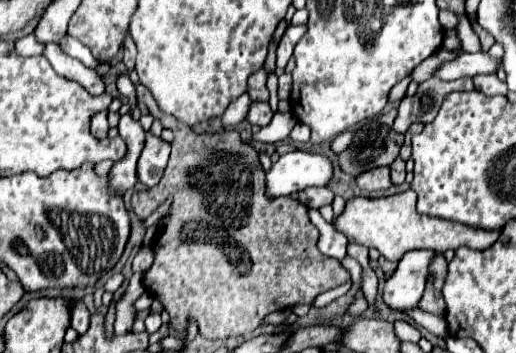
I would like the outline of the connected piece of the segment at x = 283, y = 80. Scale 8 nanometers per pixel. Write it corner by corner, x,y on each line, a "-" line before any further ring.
283,73
278,78
278,97
280,100
288,99
290,97
292,86
291,73

